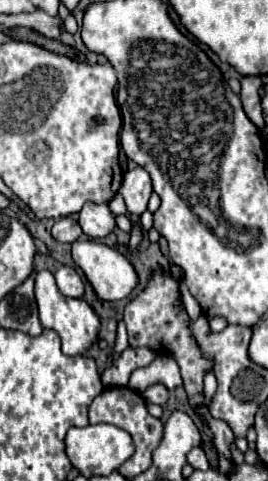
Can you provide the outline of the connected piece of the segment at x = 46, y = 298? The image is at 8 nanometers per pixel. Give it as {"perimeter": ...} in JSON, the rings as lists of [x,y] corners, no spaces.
{"perimeter":[[[43,269],[35,273],[35,299],[39,307],[39,319],[45,329],[53,329],[63,343],[65,355],[83,355],[99,337],[99,319],[83,299],[67,299],[55,285],[51,271]]]}

